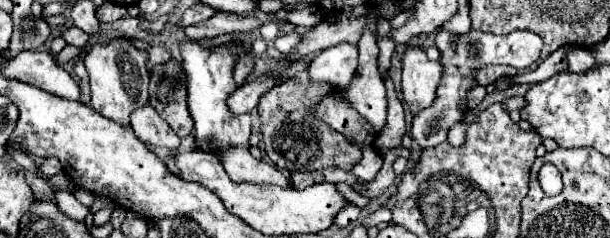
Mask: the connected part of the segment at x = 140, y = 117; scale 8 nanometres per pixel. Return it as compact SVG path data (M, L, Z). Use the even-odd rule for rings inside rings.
M145 104L143 108L139 108L131 114L131 128L133 128L135 136L139 140L143 140L145 144L171 148L171 150L177 150L181 144L181 140L175 136L175 132L171 132L169 124L149 104Z

